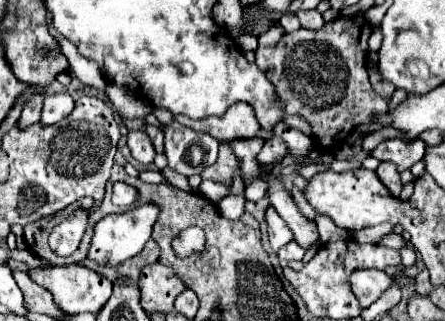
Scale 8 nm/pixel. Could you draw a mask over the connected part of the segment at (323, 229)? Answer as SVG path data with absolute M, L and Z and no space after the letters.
M316 215L316 225L318 225L318 231L320 231L320 241L322 243L328 243L328 241L346 241L350 239L350 233L336 227L328 217L324 215Z

